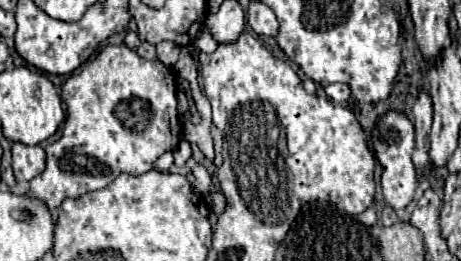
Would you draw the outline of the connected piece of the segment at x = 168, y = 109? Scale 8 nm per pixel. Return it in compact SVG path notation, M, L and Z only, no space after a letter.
M106 45L104 49L100 49L100 53L84 63L82 67L78 67L68 79L66 83L62 85L62 103L66 105L66 121L64 121L64 133L62 137L52 143L52 145L46 145L44 151L46 151L46 169L44 173L36 175L32 181L30 181L30 197L34 199L40 199L46 203L46 207L52 211L56 209L66 197L78 197L78 195L84 195L86 191L96 191L96 189L102 189L102 187L108 187L120 173L130 173L130 175L140 175L140 173L146 173L150 169L154 169L154 163L156 159L166 153L166 151L174 151L176 145L180 143L180 137L182 137L182 125L180 125L180 119L178 119L178 111L176 111L176 73L162 65L158 59L156 61L146 61L142 59L136 51L128 49L126 45Z

